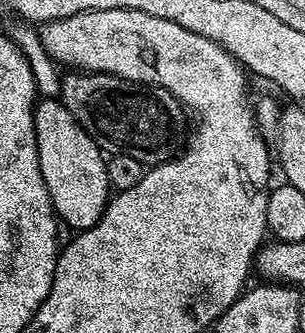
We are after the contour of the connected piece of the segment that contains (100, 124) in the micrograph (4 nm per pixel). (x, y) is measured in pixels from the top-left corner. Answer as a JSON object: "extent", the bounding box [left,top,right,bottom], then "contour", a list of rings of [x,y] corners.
{"extent":[59,70,187,166],"contour":[[[69,70],[61,76],[61,94],[59,97],[61,103],[67,106],[67,110],[71,110],[71,114],[75,118],[75,122],[79,122],[79,126],[83,126],[83,130],[87,130],[87,134],[96,142],[102,153],[118,156],[119,154],[131,154],[131,158],[139,158],[139,162],[146,166],[156,166],[164,164],[166,160],[174,159],[178,155],[179,149],[182,147],[183,141],[187,136],[187,128],[185,132],[185,116],[186,109],[180,104],[174,96],[166,88],[156,88],[153,84],[136,84],[130,80],[124,80],[118,76],[112,76],[106,72],[83,72],[80,70]]]}

